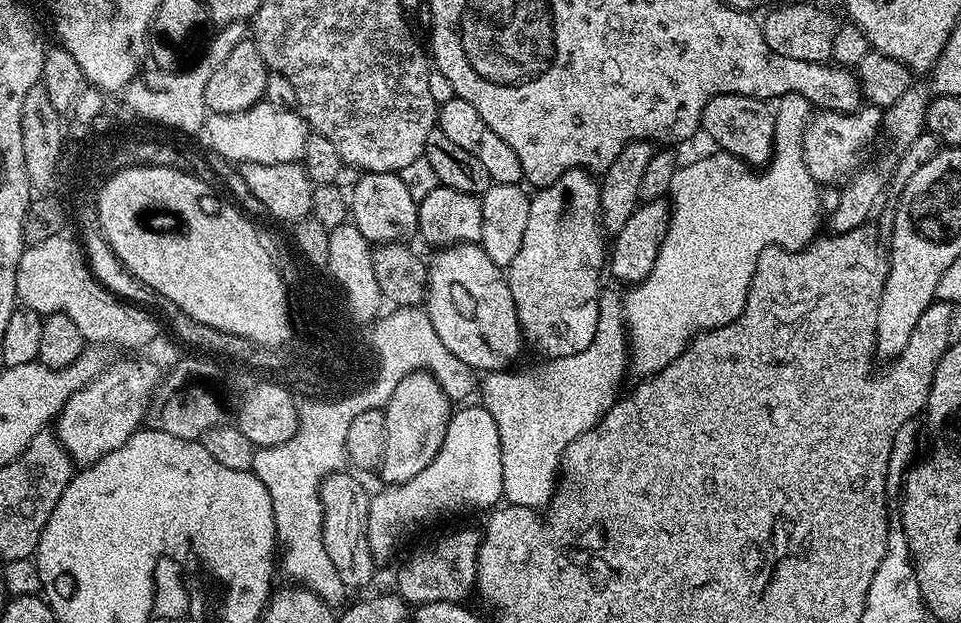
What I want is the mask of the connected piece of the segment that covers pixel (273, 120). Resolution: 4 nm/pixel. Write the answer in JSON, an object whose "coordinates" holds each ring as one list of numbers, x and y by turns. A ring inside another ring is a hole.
{"coordinates":[[261,102,238,114,212,114,206,121,206,133,212,148,224,160,241,164,295,164,304,155,310,129,299,111]]}

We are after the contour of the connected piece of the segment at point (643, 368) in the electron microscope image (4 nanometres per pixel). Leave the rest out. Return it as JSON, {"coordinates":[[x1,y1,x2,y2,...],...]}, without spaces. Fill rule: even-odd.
{"coordinates":[[786,94,775,101,774,108,776,114,776,125,774,126,776,145,772,151,771,160,768,161,763,170,753,170,749,165,743,164,737,156,732,156,729,152,719,150,712,150,709,156,704,156,701,160,692,160,689,164,681,163,677,167,674,178,672,179,672,190,670,193,672,217,668,223,668,233,664,235,664,241,658,250,658,258,654,262,654,266,650,270,648,277,641,281,640,284,629,287,622,296,624,302,624,323,628,326,628,366,631,375,636,375,636,378,647,378,658,374,663,368,670,366,670,362,674,362,674,358,681,356,687,350,689,344,700,333,710,332,714,328,721,328,727,324,733,324,744,313,746,298,750,290,750,282,754,278,754,270,756,269,756,263,762,254,762,250,775,246,796,252,799,248,804,248,812,243,814,237,817,235,816,219,820,216,821,189,818,187,816,179,810,174,810,170,806,170,806,162,802,154,804,131,809,120,814,115,812,103,806,98,802,98,802,94]]}

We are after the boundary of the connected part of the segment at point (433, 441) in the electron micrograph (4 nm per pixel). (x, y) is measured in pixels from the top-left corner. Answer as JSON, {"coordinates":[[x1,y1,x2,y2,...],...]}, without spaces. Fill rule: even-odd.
{"coordinates":[[412,372,398,382,398,387,394,389,394,394,390,394,382,411,386,418,386,450,382,454,378,475,388,486,410,482,414,474,422,474,422,470,434,462,446,438,453,405,432,375,428,372]]}

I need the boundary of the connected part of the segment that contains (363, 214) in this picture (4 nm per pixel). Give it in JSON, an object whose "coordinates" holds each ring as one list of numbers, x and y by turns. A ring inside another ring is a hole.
{"coordinates":[[366,172,357,175,356,185,350,188,350,220,356,224,372,246,398,244,407,236,417,235,420,219,416,213,418,202,410,198,406,182,394,172]]}

